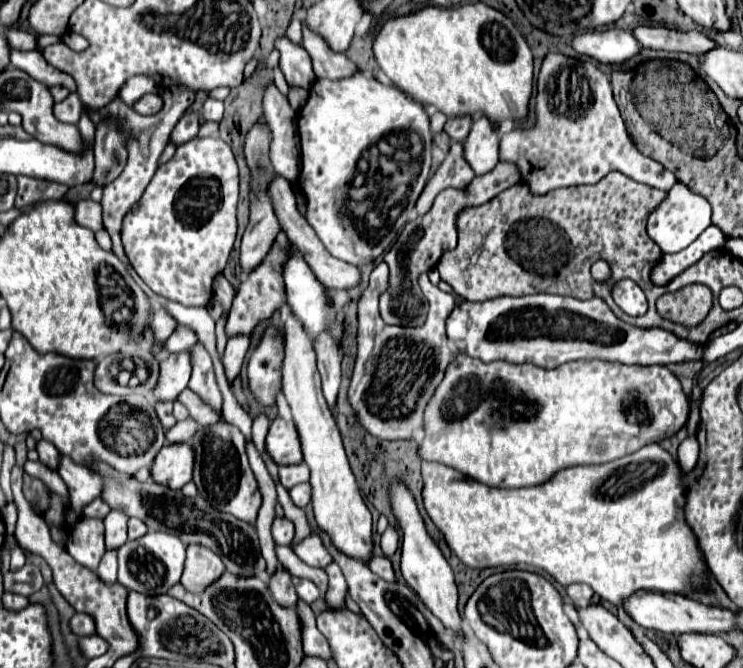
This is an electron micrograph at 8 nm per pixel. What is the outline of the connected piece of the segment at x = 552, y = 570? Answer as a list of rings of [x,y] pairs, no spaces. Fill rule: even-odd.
[[[657,443],[645,445],[643,449],[627,455],[627,457],[621,457],[621,459],[615,459],[615,461],[609,461],[609,463],[603,463],[603,465],[579,465],[579,467],[561,469],[549,481],[545,481],[541,485],[533,485],[533,487],[521,487],[521,489],[489,487],[489,485],[473,481],[473,479],[469,479],[465,475],[459,475],[451,467],[445,467],[441,463],[429,463],[429,461],[423,461],[421,473],[423,473],[423,505],[425,505],[425,511],[431,517],[431,521],[437,525],[437,529],[445,535],[445,541],[447,541],[451,553],[455,553],[459,557],[459,561],[463,565],[467,565],[467,567],[485,569],[485,567],[527,563],[531,567],[543,569],[545,573],[549,573],[563,587],[573,585],[573,583],[587,583],[587,585],[593,587],[593,591],[597,595],[601,595],[603,599],[607,599],[613,605],[621,605],[621,601],[625,597],[629,597],[629,593],[633,593],[637,589],[663,591],[663,593],[691,593],[697,587],[707,587],[709,585],[707,577],[705,577],[705,563],[701,559],[697,539],[693,537],[693,531],[689,529],[689,525],[685,523],[685,517],[683,517],[685,491],[683,491],[683,483],[681,483],[681,469],[679,469],[677,461],[665,449],[661,449]]]

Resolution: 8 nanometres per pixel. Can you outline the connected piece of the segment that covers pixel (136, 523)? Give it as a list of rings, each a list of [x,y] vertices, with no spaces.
[[[129,519],[129,539],[139,539],[147,533],[147,525],[141,521],[141,519]]]

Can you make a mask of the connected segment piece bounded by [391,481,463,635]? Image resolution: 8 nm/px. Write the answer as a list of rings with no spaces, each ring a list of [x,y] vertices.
[[[393,481],[391,483],[391,505],[393,505],[393,513],[397,517],[399,523],[399,531],[403,533],[403,545],[401,545],[401,573],[407,581],[407,585],[421,597],[421,601],[425,603],[427,609],[433,609],[433,615],[451,629],[457,635],[463,635],[461,629],[461,615],[457,611],[457,585],[453,581],[453,571],[449,567],[449,563],[445,561],[443,553],[439,551],[439,547],[433,543],[433,539],[429,537],[425,523],[419,515],[417,503],[413,499],[413,495],[409,493],[409,489],[405,487],[403,481]]]

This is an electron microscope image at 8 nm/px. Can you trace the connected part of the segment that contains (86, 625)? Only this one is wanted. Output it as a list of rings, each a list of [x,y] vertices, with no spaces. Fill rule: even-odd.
[[[75,613],[69,621],[69,627],[71,631],[81,637],[81,635],[93,635],[95,633],[95,625],[93,625],[93,619],[91,617],[85,617],[85,613]]]

